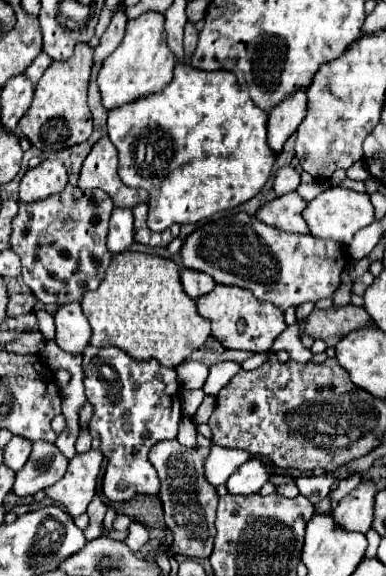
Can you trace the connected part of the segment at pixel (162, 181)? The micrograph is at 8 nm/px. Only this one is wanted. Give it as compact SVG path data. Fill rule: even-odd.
M177 63L175 73L173 73L173 81L163 91L153 93L151 97L141 97L139 101L131 101L127 105L121 105L119 109L109 111L107 127L109 127L111 141L119 151L119 177L121 177L121 181L127 187L143 187L149 191L149 221L147 223L149 223L149 229L153 229L153 231L165 231L173 223L197 223L217 211L233 209L233 207L253 199L267 183L271 169L273 169L273 163L275 163L275 153L267 145L267 113L263 113L263 109L253 105L247 89L243 89L243 85L237 83L235 73L225 71L225 69L201 71L201 69L195 69L187 63Z

